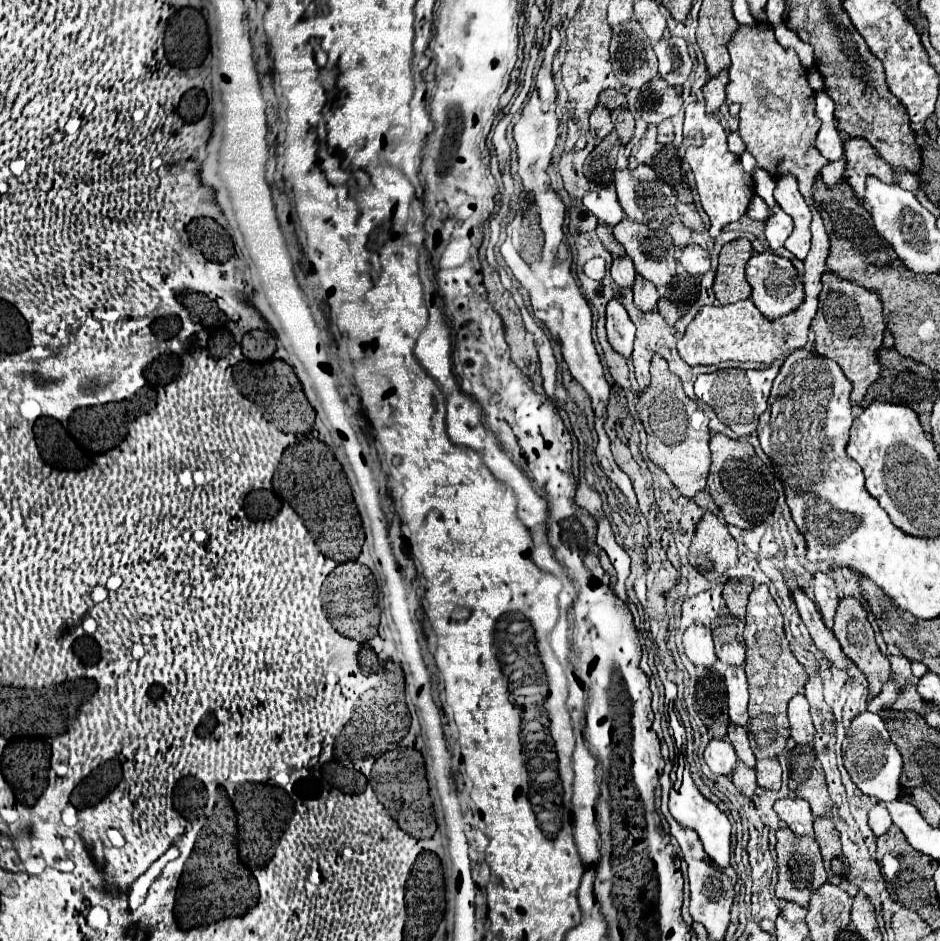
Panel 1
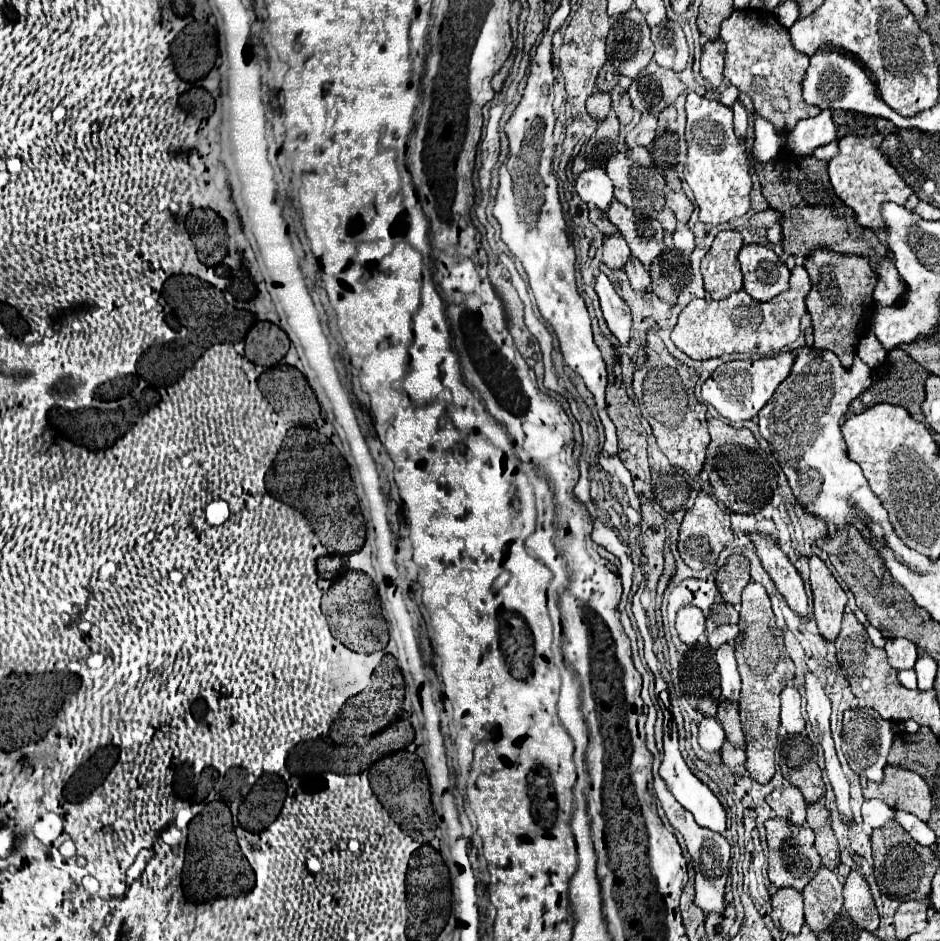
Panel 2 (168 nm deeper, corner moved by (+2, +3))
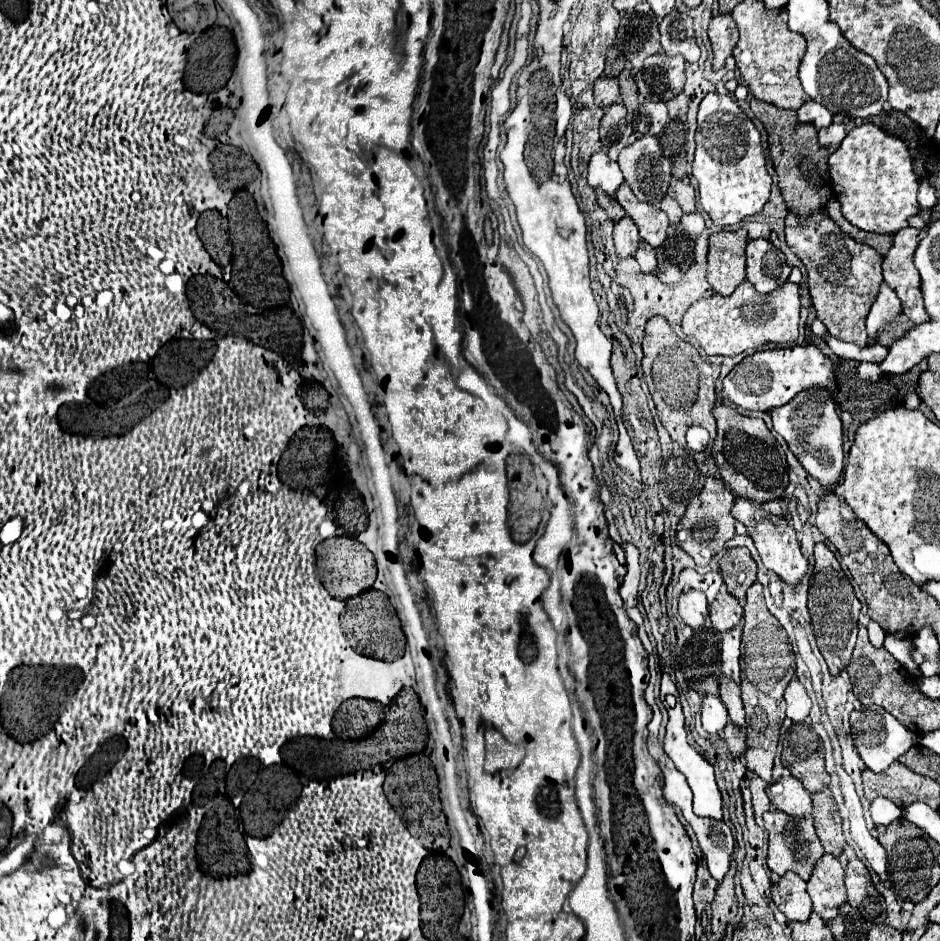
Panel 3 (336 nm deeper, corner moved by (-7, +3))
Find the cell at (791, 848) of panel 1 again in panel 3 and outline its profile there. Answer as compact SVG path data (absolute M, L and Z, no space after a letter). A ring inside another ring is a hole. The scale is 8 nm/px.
M777 810L777 812L765 812L763 820L765 820L765 828L769 830L769 860L767 860L769 868L779 876L785 876L787 872L795 872L803 880L809 880L815 864L819 862L819 856L825 854L817 838L813 818L795 818Z

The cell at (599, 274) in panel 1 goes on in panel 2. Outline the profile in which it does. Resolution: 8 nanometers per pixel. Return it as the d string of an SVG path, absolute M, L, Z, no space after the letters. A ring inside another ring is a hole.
M598 274L596 278L596 294L600 298L600 306L604 312L604 320L610 328L610 332L620 340L620 344L626 344L630 340L630 326L632 326L632 316L630 308L626 302L616 294L612 282L608 280L606 274Z

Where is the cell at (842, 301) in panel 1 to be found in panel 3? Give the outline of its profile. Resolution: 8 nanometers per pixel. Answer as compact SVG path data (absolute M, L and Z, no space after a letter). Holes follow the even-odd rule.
M817 212L807 220L799 220L793 214L785 218L787 244L799 256L807 268L809 292L817 318L827 326L827 332L843 342L865 346L865 318L869 308L877 300L881 278L883 256L867 244L855 242L851 236L839 230L839 226L825 214Z

